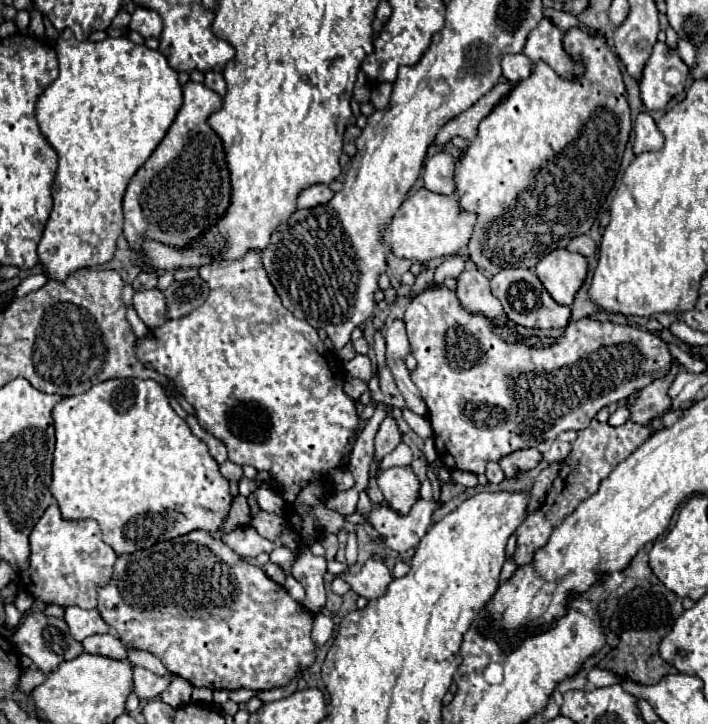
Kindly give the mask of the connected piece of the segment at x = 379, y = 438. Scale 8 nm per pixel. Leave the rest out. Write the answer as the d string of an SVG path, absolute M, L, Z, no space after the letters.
M387 416L380 424L377 436L375 436L375 454L377 460L381 460L385 454L393 452L402 442L397 422L394 418Z

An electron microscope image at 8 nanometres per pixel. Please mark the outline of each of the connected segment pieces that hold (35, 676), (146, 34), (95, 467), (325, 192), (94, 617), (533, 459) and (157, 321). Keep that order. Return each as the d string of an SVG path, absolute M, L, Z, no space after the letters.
M27 668L27 670L23 672L23 676L21 676L21 682L19 682L19 690L21 690L23 694L31 694L31 690L33 690L35 686L43 684L43 680L45 680L45 674L43 674L41 670L35 670L35 668Z
M137 8L131 16L129 30L139 32L143 38L159 38L159 34L163 30L163 22L155 10Z
M105 380L83 394L63 398L53 408L53 420L57 446L49 490L65 520L97 520L103 530L103 542L119 556L151 548L155 542L173 540L193 530L211 534L223 528L233 502L229 480L219 472L219 464L209 454L207 444L193 436L187 422L171 408L167 392L155 380Z
M313 184L305 188L297 198L297 208L315 208L319 204L327 204L333 198L333 192L327 184Z
M69 606L65 608L65 622L77 642L83 642L87 636L95 636L95 634L109 634L111 630L95 608L83 610L79 606Z
M527 448L527 450L517 450L517 452L501 458L499 466L503 468L507 478L515 478L519 472L533 470L541 460L543 460L543 456L537 448Z
M137 290L133 294L133 302L133 308L147 328L155 328L165 322L165 296L161 290Z

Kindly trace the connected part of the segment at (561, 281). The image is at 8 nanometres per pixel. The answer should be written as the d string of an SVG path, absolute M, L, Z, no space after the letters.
M557 248L537 264L535 274L557 304L571 306L587 276L587 260L567 248Z

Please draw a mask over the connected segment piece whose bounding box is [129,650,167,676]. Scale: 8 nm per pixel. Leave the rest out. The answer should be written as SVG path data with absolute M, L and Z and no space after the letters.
M129 650L129 662L131 664L137 664L137 666L143 666L147 670L151 670L153 674L159 674L159 676L165 676L167 674L167 668L163 666L163 662L149 654L149 652L139 652L139 650Z

